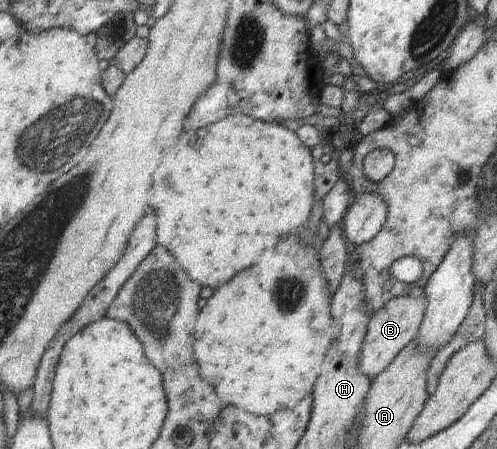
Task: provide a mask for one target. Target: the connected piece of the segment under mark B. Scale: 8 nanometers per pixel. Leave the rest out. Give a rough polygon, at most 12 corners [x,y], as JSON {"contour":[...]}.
{"contour":[[399,295],[370,319],[357,368],[374,380],[412,342],[425,295]]}

